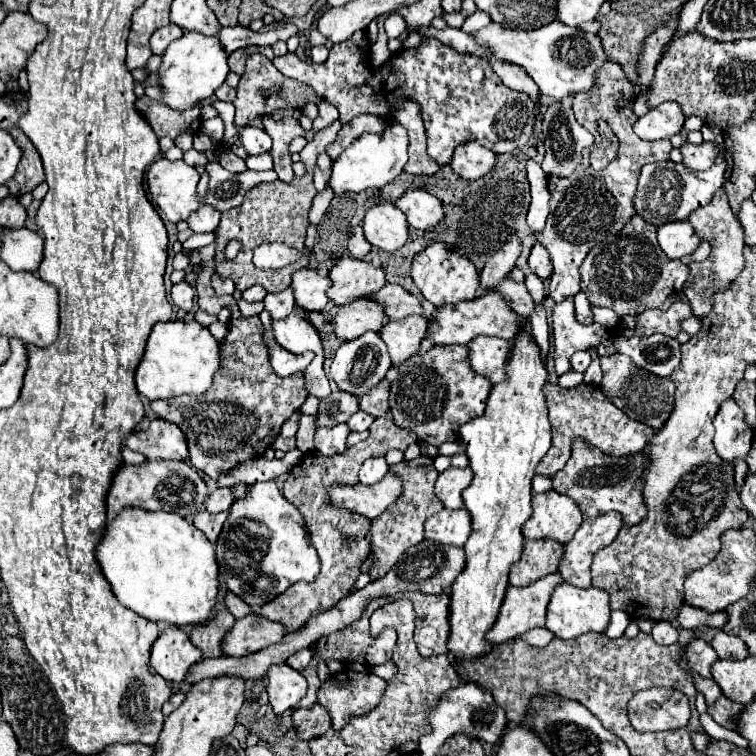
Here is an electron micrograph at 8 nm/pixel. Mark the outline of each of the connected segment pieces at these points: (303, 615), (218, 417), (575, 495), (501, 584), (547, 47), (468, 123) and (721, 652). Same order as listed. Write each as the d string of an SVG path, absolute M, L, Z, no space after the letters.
M385 414L377 418L369 428L369 438L363 442L357 442L355 446L347 448L345 454L327 458L323 454L317 454L317 450L307 452L297 466L291 468L289 478L283 484L283 496L301 510L301 516L305 518L305 528L309 532L311 544L315 546L321 562L321 572L313 582L297 582L285 590L285 594L279 594L273 598L273 602L267 602L265 606L257 608L255 614L269 618L273 622L281 622L285 632L299 630L309 618L317 616L319 612L325 612L333 608L333 602L339 602L351 592L351 586L355 584L357 576L361 574L359 566L369 556L369 522L363 516L357 516L347 510L333 508L327 498L329 484L357 484L357 472L361 464L371 456L385 456L387 450L405 450L409 444L417 442L417 436L409 430L397 428L393 424L391 414Z
M211 258L209 262L201 262L201 270L195 272L195 294L199 308L210 314L217 315L222 308L231 310L229 334L219 346L221 370L217 372L213 386L205 394L183 394L169 400L153 400L151 410L157 418L169 420L183 430L191 466L211 478L217 478L221 472L227 472L249 458L261 456L279 436L283 422L305 402L309 392L305 388L303 372L295 372L287 378L281 378L273 372L259 316L243 318L232 295L218 297L209 284L213 272L215 258Z
M577 440L573 444L573 456L557 474L551 476L551 482L553 482L553 490L573 498L587 518L595 518L615 510L623 516L623 524L633 526L639 524L647 512L643 504L643 488L641 488L641 474L645 466L647 466L645 452L627 458L613 458Z
M523 328L513 338L513 350L509 352L507 362L507 374L505 382L493 384L487 408L483 416L469 420L461 426L461 442L465 444L465 454L469 458L469 466L475 474L469 488L463 490L463 502L465 508L471 512L473 518L473 532L469 540L465 542L465 556L467 566L465 570L455 578L451 588L451 636L449 636L449 650L455 658L479 658L481 654L487 654L491 644L485 640L487 630L491 628L491 602L503 600L507 584L509 584L509 568L511 564L521 558L523 550L523 522L531 516L531 478L535 472L535 466L541 462L545 452L551 446L551 428L547 420L547 404L543 396L543 384L547 380L545 362L541 358L541 350L535 344L533 336L527 334Z
M557 20L537 30L529 30L529 32L513 30L513 34L507 34L507 40L497 40L495 30L491 30L489 36L485 34L487 32L481 32L481 30L473 32L473 38L477 40L479 46L489 48L491 54L501 62L521 66L533 78L539 92L555 100L561 100L569 94L591 90L595 82L595 70L607 62L597 34L581 32Z
M363 30L341 44L333 44L323 64L305 62L291 52L273 58L273 64L281 74L309 84L323 100L331 102L339 110L341 124L359 114L391 116L399 100L415 100L423 112L427 152L441 166L449 164L453 150L471 138L495 154L523 148L533 138L535 104L529 96L503 86L485 58L459 54L435 38L425 38L421 46L411 50L399 50L381 68L371 68L369 64L369 40Z
M719 630L715 634L715 638L711 640L711 646L713 646L713 650L717 652L719 658L743 660L747 656L747 646L737 636L729 636L723 630Z

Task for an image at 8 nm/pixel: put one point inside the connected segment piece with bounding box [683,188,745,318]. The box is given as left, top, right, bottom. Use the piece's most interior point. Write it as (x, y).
(716, 223)

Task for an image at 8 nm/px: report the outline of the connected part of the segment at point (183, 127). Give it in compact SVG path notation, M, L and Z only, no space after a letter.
M143 96L135 102L135 108L149 122L149 126L153 128L157 138L163 138L163 136L175 138L183 132L189 132L189 124L185 122L183 112L171 110L171 108L163 106L161 102L153 102L151 98Z

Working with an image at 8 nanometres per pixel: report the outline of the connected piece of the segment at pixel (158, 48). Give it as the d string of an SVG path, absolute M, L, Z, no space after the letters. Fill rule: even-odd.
M169 24L169 26L165 26L165 28L157 28L157 30L153 32L153 36L151 36L151 42L149 42L151 52L153 52L153 54L163 54L163 52L167 50L167 46L169 46L173 40L177 40L179 36L181 36L181 30L177 30L175 24Z

